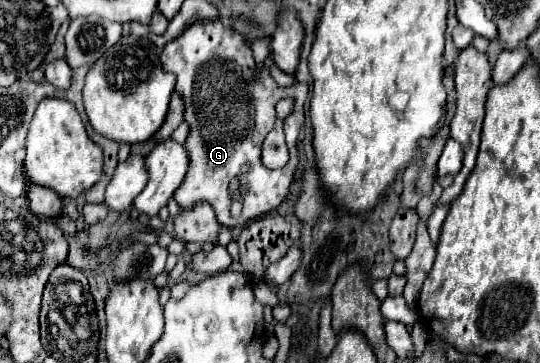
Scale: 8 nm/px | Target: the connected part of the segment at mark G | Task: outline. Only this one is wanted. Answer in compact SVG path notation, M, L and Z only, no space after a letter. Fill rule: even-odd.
M210 20L196 21L190 28L186 28L186 32L182 32L182 36L178 36L176 40L172 40L170 44L164 46L164 50L160 54L160 62L162 62L162 68L166 72L176 74L176 78L178 78L176 80L176 92L184 100L184 120L190 126L190 134L184 142L184 148L190 154L190 166L188 166L188 172L186 172L182 184L174 192L174 200L178 202L178 206L182 210L190 210L198 202L208 202L214 208L218 222L222 226L228 226L228 228L244 226L248 220L276 210L284 202L284 198L288 196L290 184L294 180L294 170L298 164L296 140L298 140L298 132L304 124L304 102L308 96L308 86L296 82L290 88L280 88L272 80L272 76L266 68L260 68L260 74L256 78L254 76L256 62L252 58L250 44L238 32L224 26L220 20L214 22ZM282 98L294 98L294 110L284 120L284 134L286 134L286 146L290 152L290 160L284 168L270 170L262 164L260 154L262 154L264 138L276 122L276 102ZM246 162L252 164L252 170L248 174L240 174L240 168ZM242 182L248 186L246 194L240 192ZM234 202L242 204L242 212L238 212L238 214L232 212Z

